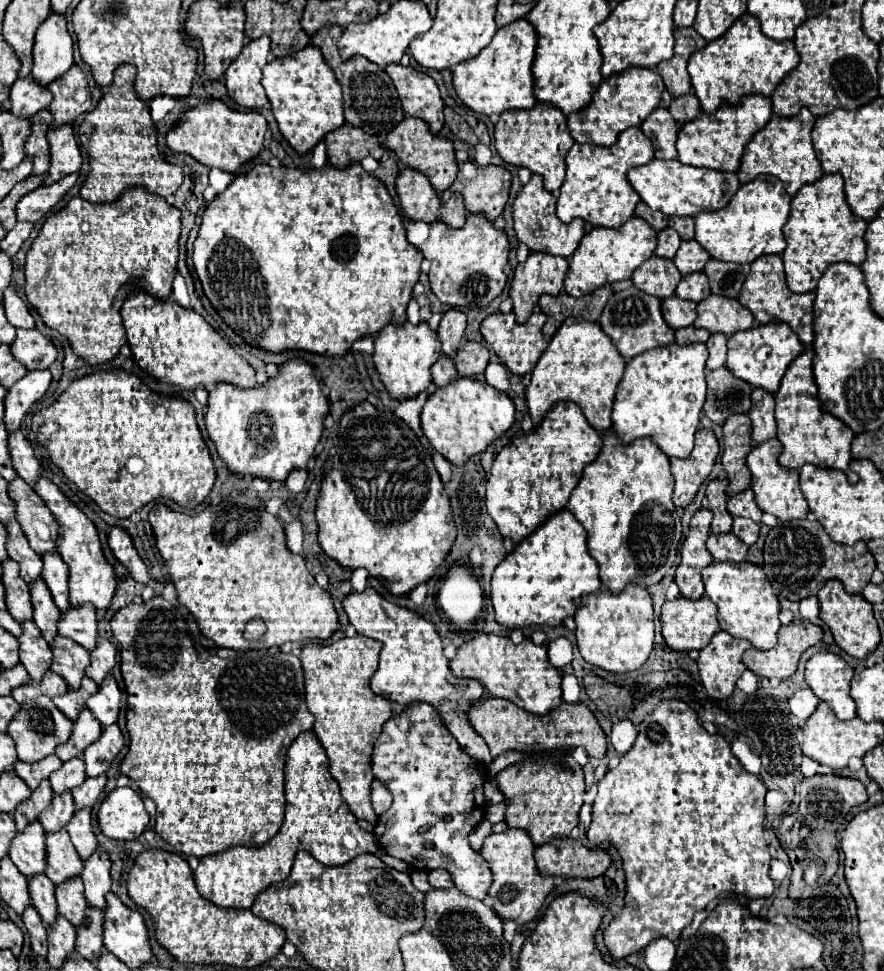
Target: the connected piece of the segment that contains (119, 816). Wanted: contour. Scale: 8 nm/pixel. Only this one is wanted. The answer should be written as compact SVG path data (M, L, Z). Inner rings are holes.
M129 787L111 791L103 799L97 819L101 831L119 841L137 839L151 821L141 795Z

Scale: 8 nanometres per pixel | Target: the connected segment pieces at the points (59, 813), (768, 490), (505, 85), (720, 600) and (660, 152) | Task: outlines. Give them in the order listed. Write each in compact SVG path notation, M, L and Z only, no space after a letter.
M71 793L55 795L51 807L39 815L39 823L45 827L47 833L57 833L59 829L67 827L67 821L75 815L75 803Z
M773 437L771 441L765 441L763 445L753 447L753 451L747 457L747 467L751 469L753 481L751 481L751 489L755 491L755 503L767 511L773 513L779 521L793 521L793 519L805 519L809 505L799 489L799 473L795 469L783 469L779 465L779 453L781 453L783 445L779 445L779 441Z
M527 19L513 21L507 27L497 29L493 41L479 51L471 61L455 65L453 87L459 99L477 113L501 113L505 109L531 109L537 99L533 93L533 61L537 49L537 31Z
M713 561L703 571L705 595L717 605L719 609L719 625L723 631L731 633L733 637L749 639L757 649L771 649L777 645L777 631L781 627L779 621L779 601L767 581L763 569L749 561Z
M663 107L653 109L651 115L643 121L641 129L655 143L653 147L655 147L655 157L657 159L675 159L677 157L675 141L677 141L679 127L681 125Z

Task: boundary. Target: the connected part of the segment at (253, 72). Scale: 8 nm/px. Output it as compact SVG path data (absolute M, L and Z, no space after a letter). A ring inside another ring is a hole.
M267 35L249 41L239 57L225 71L225 85L229 97L247 109L267 107L267 95L261 85L261 73L269 61L271 39Z

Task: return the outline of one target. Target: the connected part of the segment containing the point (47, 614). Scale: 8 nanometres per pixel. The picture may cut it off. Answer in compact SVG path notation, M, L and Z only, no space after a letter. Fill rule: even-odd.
M35 581L31 585L31 599L33 599L33 621L41 629L47 643L51 643L51 639L59 635L57 623L59 623L61 611L51 601L51 593L47 585L43 585L43 581Z

